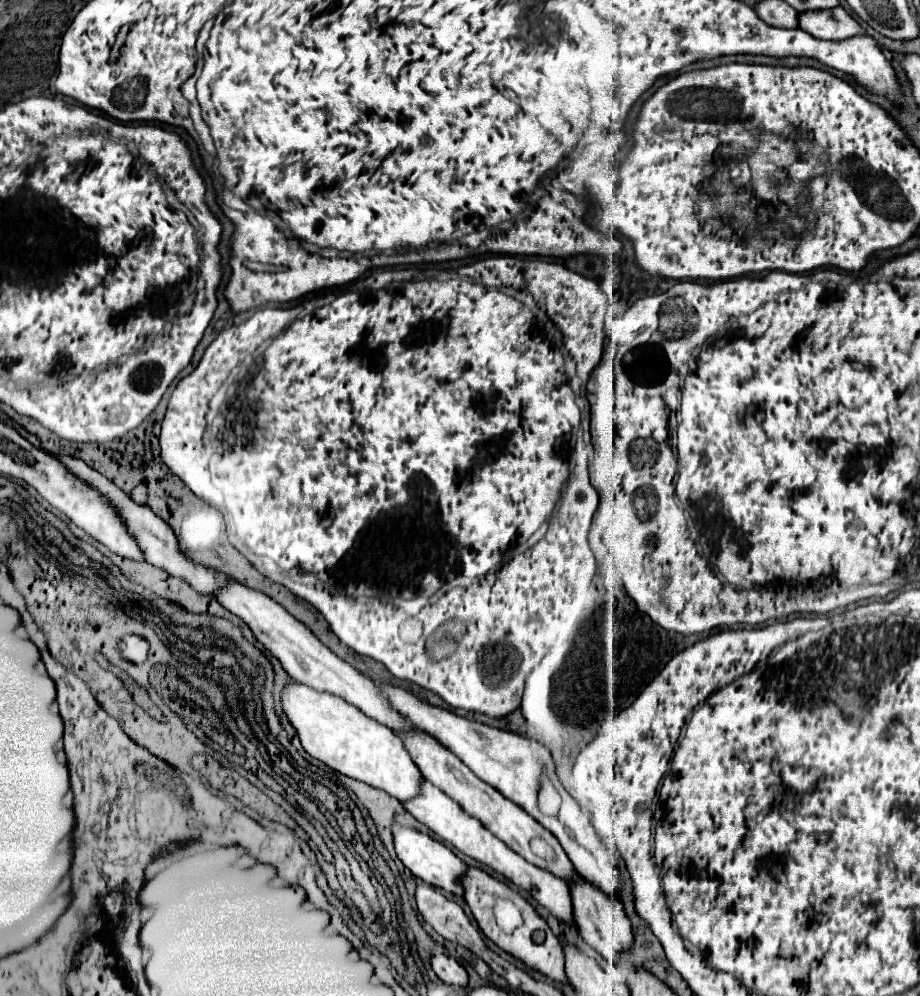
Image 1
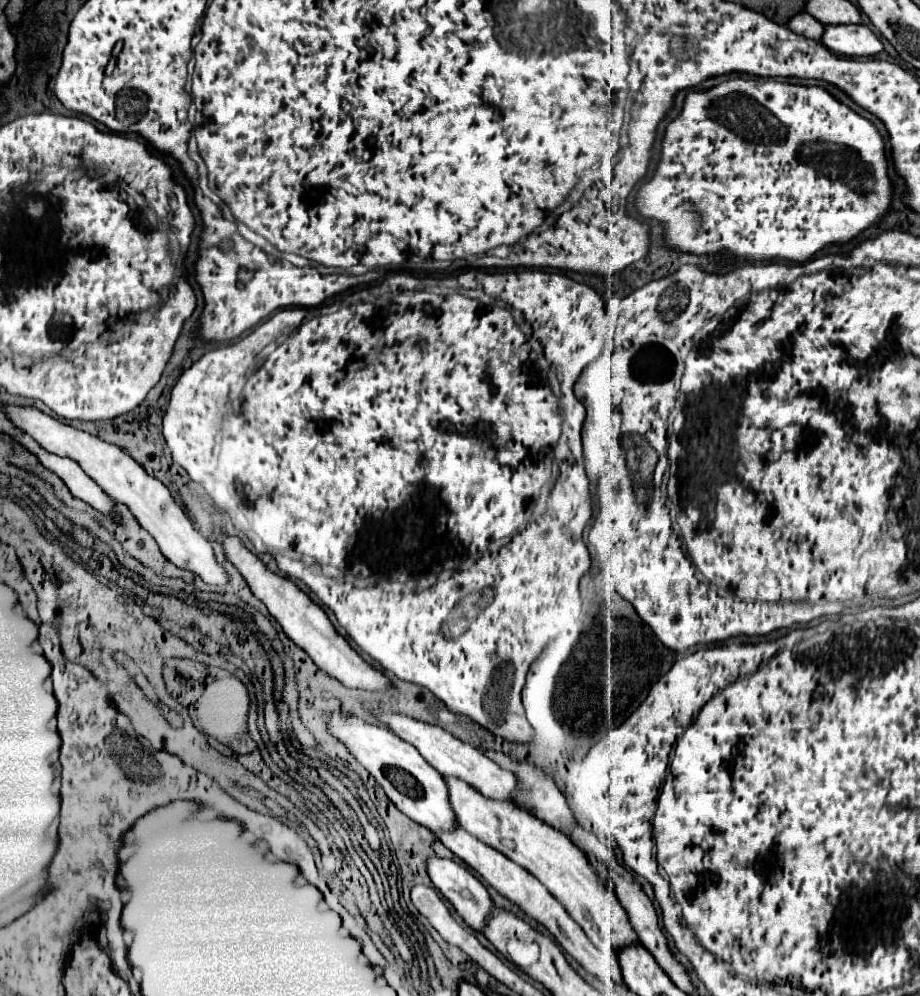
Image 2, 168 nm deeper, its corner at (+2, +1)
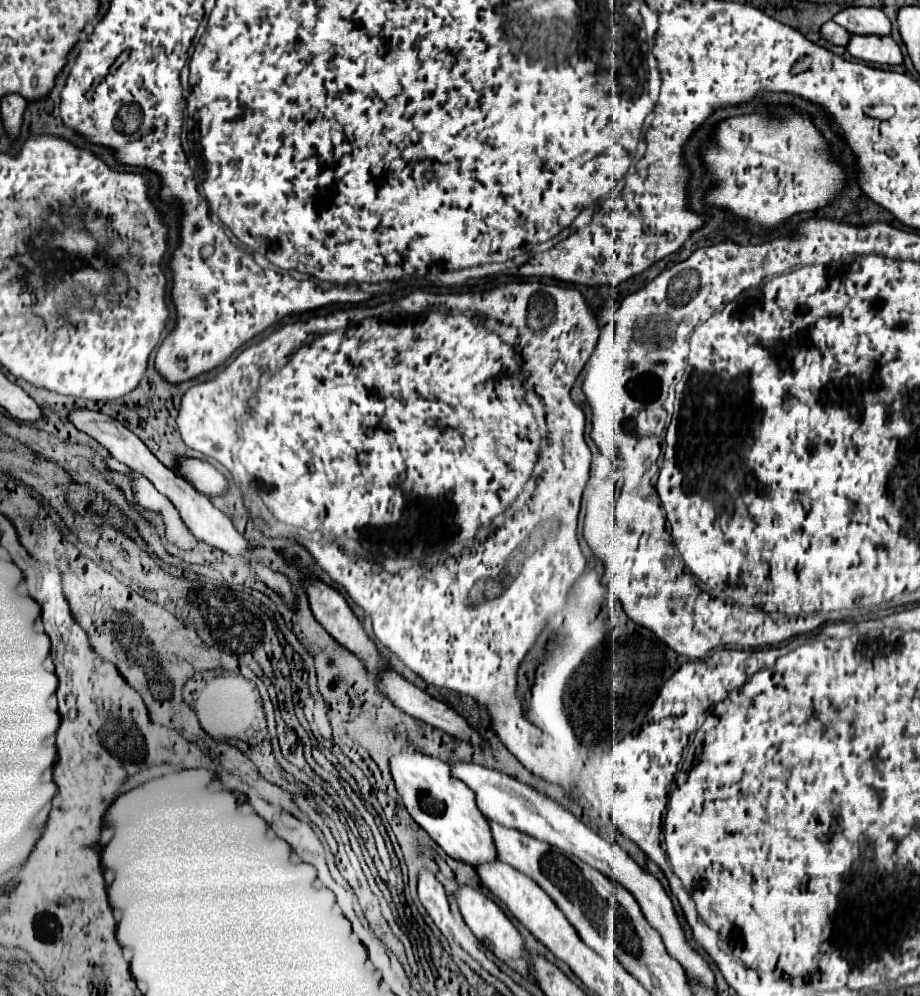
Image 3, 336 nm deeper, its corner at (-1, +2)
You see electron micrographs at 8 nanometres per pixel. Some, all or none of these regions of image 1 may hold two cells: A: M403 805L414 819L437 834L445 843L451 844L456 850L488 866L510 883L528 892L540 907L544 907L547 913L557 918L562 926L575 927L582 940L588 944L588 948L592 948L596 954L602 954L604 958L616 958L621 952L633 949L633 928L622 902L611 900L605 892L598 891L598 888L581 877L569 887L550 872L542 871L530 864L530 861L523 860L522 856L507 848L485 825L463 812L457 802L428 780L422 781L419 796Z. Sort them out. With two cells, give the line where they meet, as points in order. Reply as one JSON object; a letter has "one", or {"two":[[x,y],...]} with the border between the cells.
{"A":{"two":[[569,887],[572,907],[575,926]]}}

